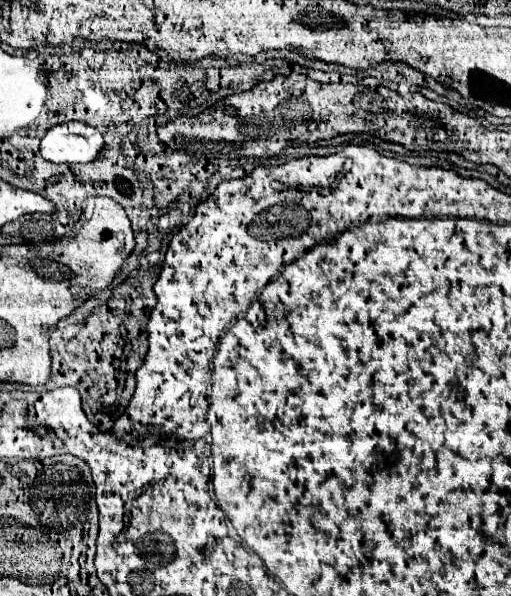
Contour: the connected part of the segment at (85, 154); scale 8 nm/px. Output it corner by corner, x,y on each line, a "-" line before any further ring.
80,121
54,125
40,141
40,153
52,163
88,163
104,147
102,135

